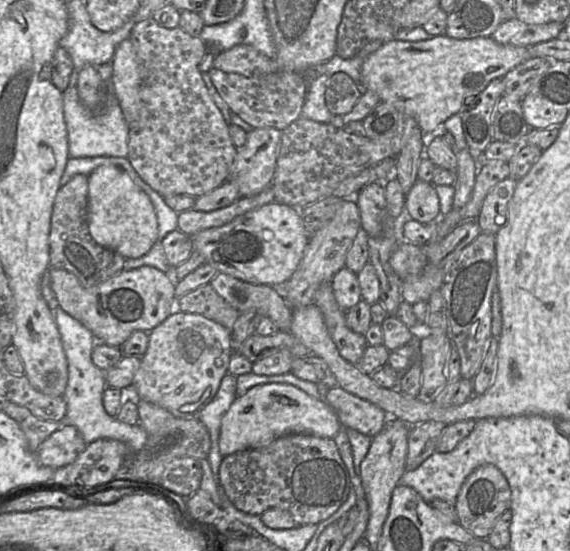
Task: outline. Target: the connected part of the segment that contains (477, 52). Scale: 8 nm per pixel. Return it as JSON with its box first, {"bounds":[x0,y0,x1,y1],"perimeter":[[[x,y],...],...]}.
{"bounds":[360,34,530,153],"perimeter":[[[442,34],[421,41],[390,40],[364,60],[360,87],[363,93],[368,90],[376,93],[381,102],[393,105],[400,113],[417,121],[422,130],[425,153],[427,137],[438,134],[442,124],[460,112],[465,99],[479,95],[492,80],[503,78],[511,69],[528,59],[530,54],[527,47],[503,45],[491,36],[456,39]]]}

